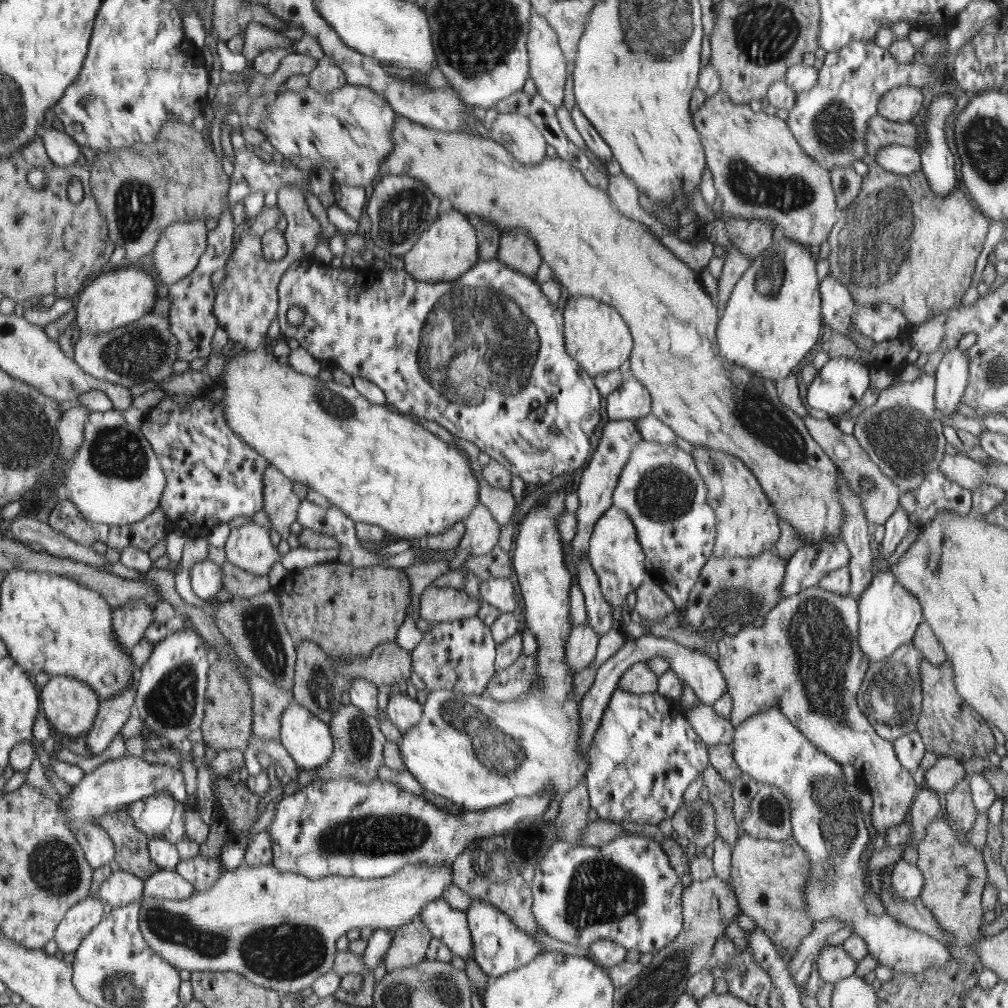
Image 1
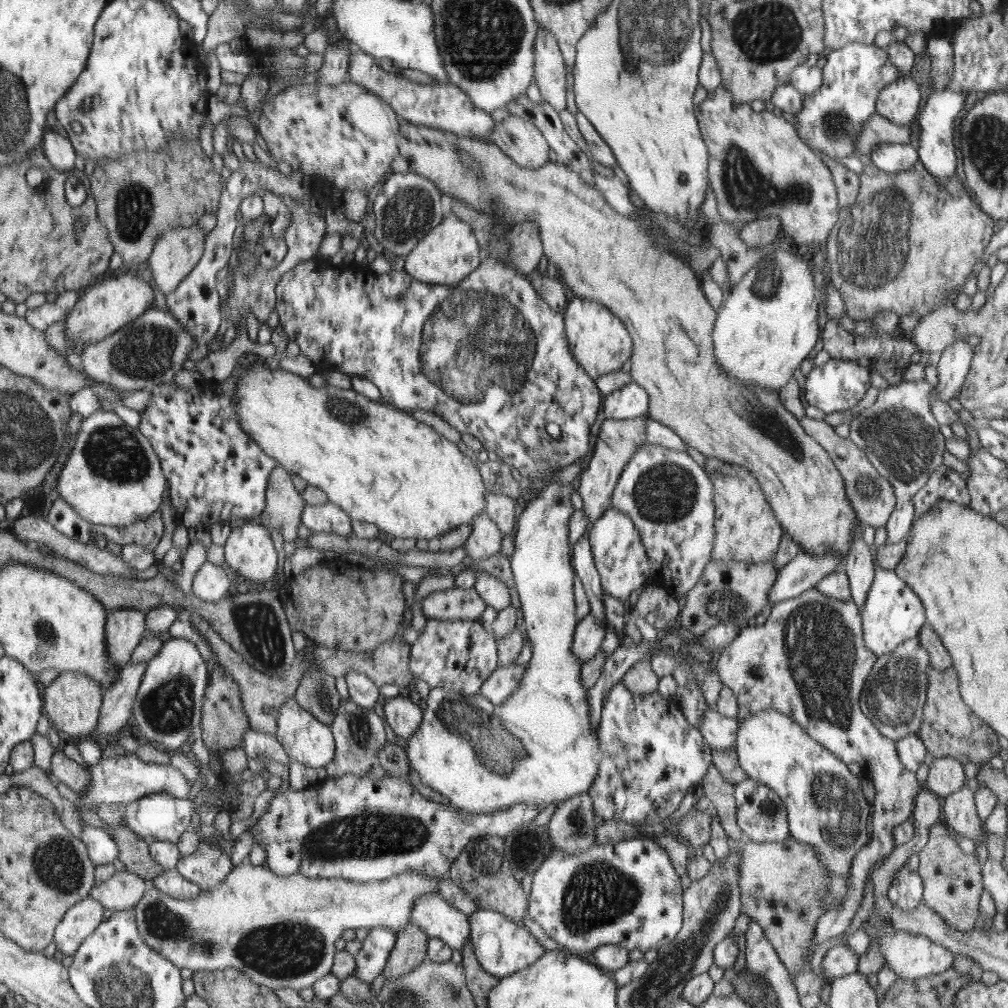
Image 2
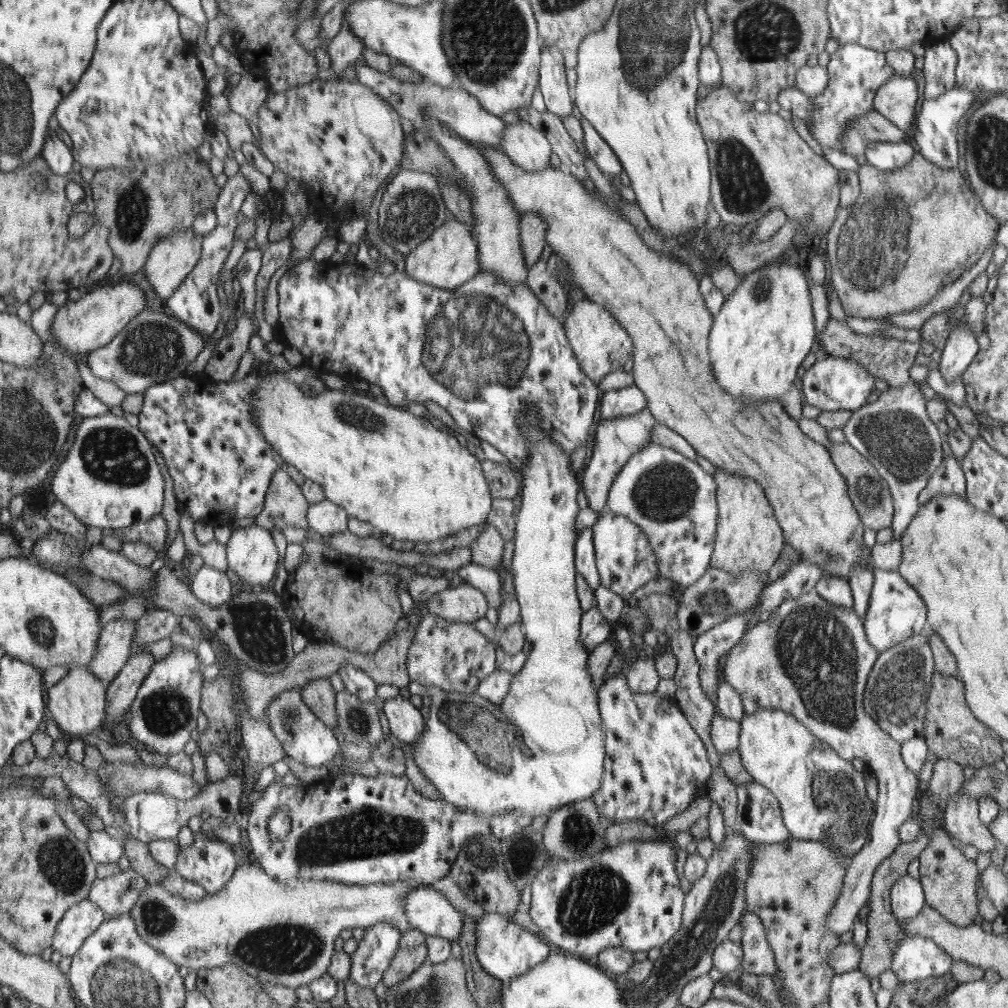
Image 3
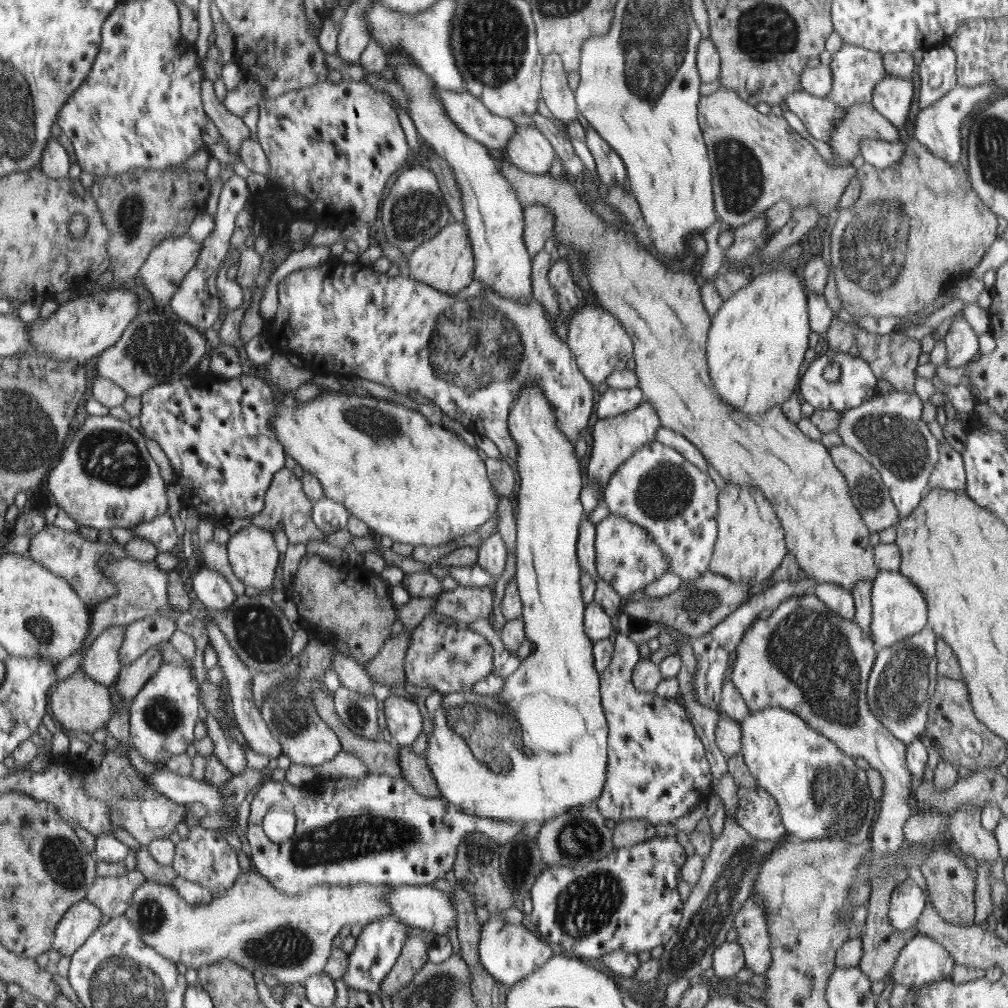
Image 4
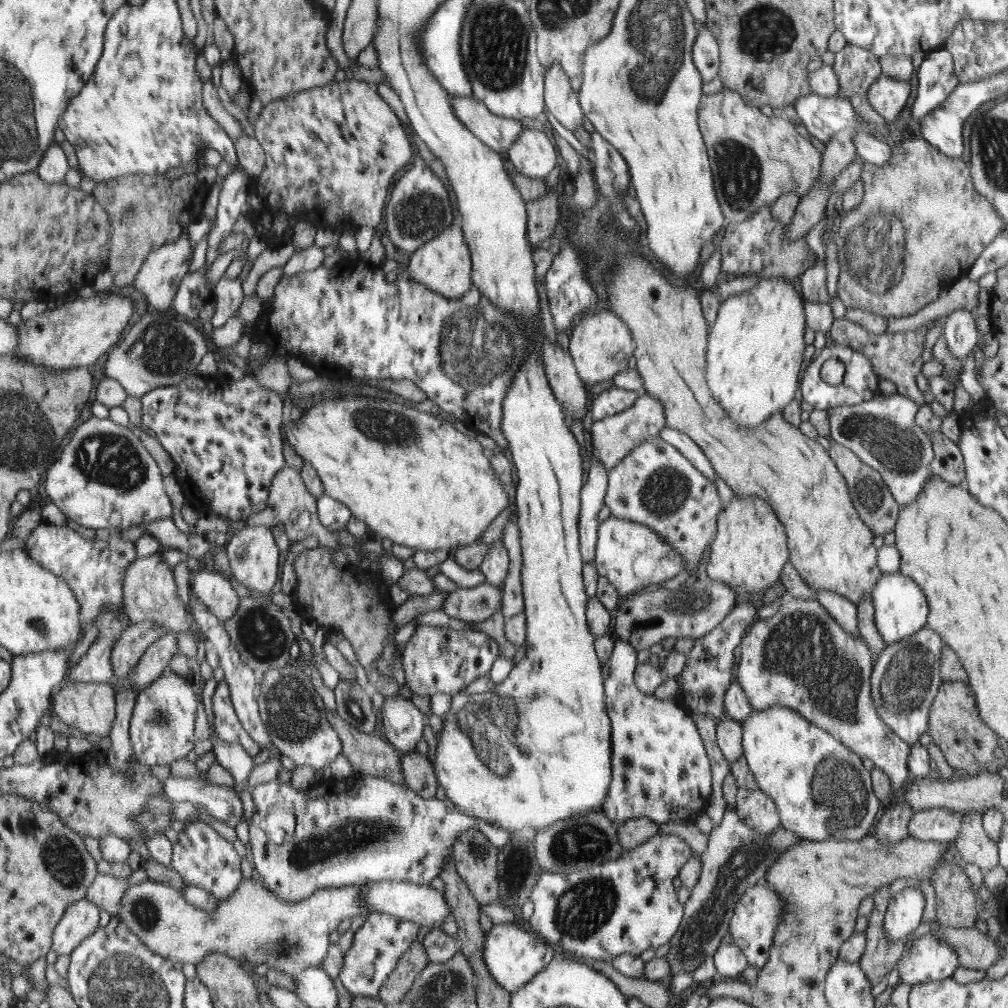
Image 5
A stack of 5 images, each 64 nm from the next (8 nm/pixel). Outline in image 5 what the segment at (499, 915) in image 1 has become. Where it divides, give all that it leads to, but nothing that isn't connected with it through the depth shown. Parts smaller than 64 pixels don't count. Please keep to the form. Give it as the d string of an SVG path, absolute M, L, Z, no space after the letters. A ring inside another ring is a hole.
M520 923L492 924L485 933L483 958L489 974L511 994L526 987L556 956L553 946Z

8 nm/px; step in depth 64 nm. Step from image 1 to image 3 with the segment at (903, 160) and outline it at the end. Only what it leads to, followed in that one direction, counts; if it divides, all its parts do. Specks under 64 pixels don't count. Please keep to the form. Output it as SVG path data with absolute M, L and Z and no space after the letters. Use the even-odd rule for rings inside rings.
M910 141L872 142L866 146L862 161L870 163L881 171L894 171L912 160L914 146Z

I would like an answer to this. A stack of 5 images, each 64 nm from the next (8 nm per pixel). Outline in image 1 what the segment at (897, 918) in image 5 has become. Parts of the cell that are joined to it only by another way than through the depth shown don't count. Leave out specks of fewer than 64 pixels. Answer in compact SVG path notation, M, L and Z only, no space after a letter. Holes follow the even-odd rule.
M903 858L896 861L888 873L894 897L914 900L921 896L924 886L924 875L917 865L909 864Z

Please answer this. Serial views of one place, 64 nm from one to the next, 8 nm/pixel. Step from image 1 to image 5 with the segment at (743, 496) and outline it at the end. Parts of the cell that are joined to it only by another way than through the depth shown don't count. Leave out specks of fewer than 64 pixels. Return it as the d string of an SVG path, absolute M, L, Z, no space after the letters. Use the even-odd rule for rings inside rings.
M734 495L728 504L724 504L723 514L718 515L718 533L712 542L710 560L706 566L706 576L732 587L736 590L737 596L758 599L764 595L767 589L779 586L780 579L783 578L784 566L787 566L787 562L790 560L787 544L786 530L765 499L742 498Z

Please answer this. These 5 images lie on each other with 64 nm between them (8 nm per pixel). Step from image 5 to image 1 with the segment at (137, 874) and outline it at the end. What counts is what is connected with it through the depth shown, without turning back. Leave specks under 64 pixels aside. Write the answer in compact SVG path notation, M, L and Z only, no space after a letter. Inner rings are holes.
M120 869L102 882L96 897L108 902L112 907L118 907L140 901L143 892L144 880Z

